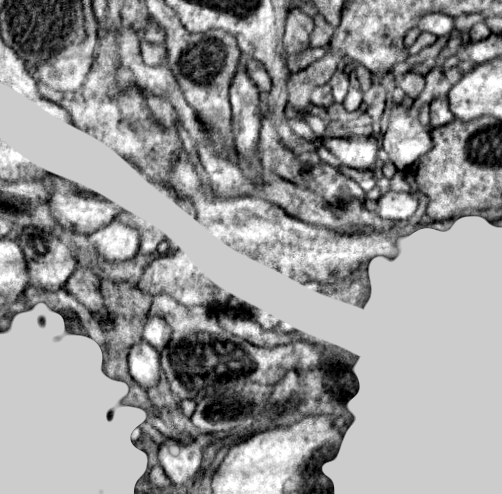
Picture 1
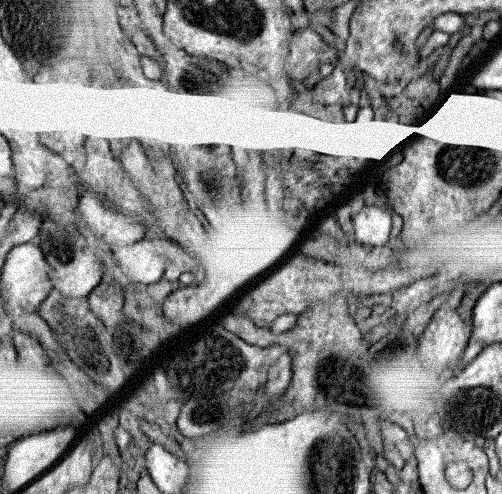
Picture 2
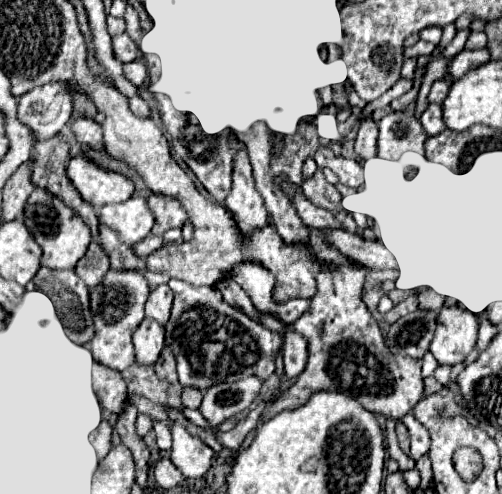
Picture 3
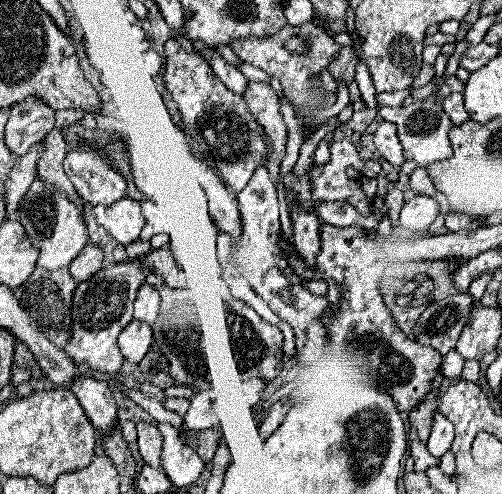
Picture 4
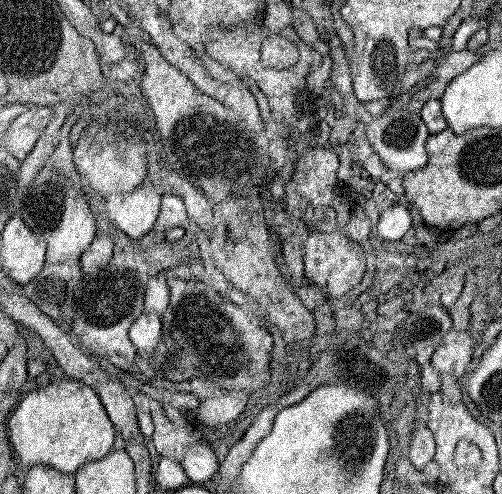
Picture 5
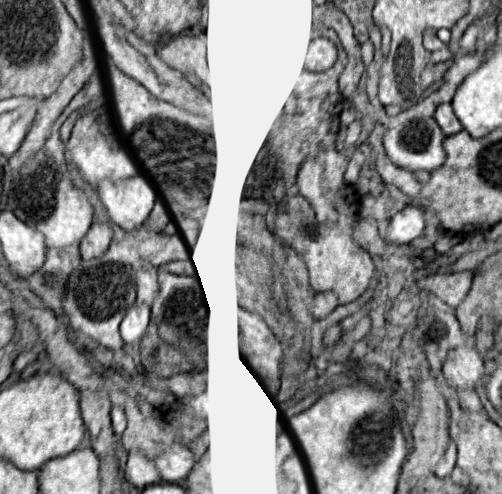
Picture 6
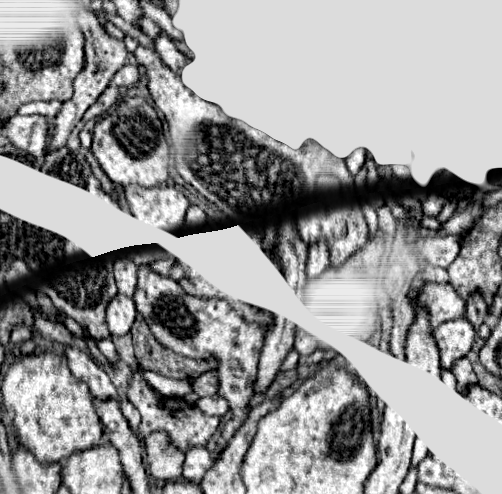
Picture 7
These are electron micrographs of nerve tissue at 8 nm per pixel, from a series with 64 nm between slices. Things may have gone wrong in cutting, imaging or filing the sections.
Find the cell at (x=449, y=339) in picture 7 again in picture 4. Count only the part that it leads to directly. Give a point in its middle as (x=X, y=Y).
(x=484, y=329)

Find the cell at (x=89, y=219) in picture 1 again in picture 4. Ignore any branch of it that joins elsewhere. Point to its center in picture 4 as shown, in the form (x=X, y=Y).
(x=93, y=177)

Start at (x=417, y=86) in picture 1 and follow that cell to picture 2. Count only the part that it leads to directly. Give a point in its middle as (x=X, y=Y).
(x=423, y=87)

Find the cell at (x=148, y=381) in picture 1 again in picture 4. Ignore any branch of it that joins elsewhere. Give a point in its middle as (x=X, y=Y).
(x=135, y=343)

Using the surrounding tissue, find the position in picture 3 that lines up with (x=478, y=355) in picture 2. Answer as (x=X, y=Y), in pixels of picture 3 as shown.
(x=489, y=342)

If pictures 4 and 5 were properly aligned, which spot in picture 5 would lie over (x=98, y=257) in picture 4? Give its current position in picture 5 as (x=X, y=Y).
(x=107, y=253)

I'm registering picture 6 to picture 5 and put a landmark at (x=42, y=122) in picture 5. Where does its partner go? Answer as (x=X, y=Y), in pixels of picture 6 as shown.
(x=35, y=115)

